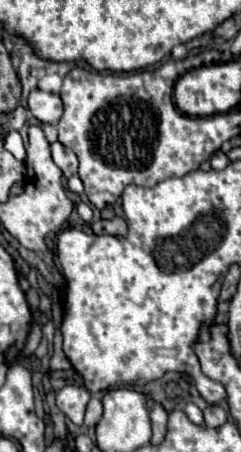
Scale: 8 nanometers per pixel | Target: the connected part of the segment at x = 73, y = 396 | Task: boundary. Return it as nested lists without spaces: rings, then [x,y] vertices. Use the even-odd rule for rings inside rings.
[[[65,386],[57,392],[57,408],[77,426],[83,424],[85,406],[89,402],[91,394],[85,386]]]

